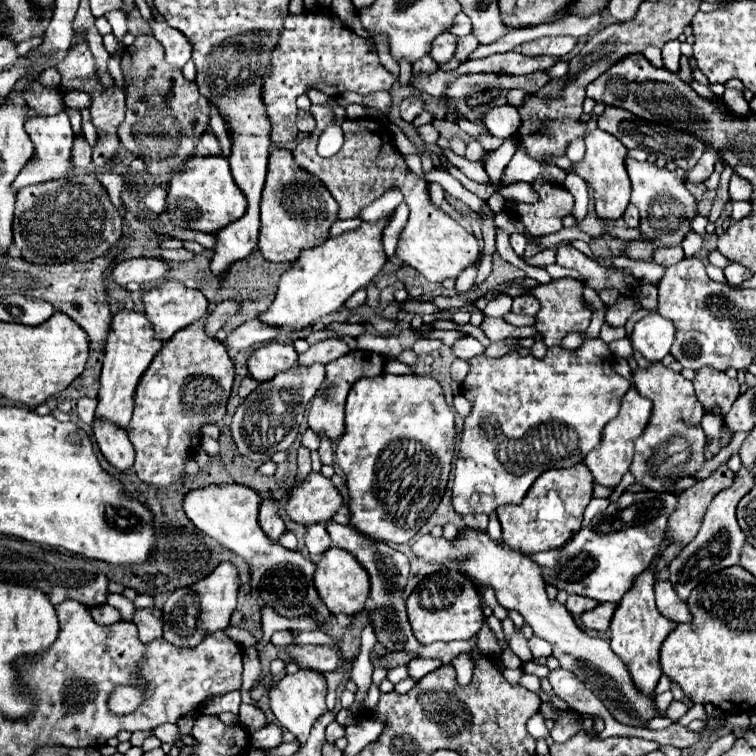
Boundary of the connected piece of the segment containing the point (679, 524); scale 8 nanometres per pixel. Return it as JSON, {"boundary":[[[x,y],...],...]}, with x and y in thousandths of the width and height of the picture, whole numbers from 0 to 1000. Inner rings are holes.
{"boundary":[[[955,614],[937,632],[897,653],[897,669],[884,688],[884,701],[892,709],[892,717],[902,717],[907,722],[921,709],[937,667],[950,651],[966,646],[968,635],[971,624]]]}

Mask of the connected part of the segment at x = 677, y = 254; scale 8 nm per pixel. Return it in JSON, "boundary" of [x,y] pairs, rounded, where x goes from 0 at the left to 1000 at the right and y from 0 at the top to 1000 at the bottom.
{"boundary":[[[886,325],[886,328],[868,328],[865,333],[865,344],[884,354],[884,352],[892,352],[894,347],[899,347],[905,341],[905,333],[902,333],[902,325]]]}

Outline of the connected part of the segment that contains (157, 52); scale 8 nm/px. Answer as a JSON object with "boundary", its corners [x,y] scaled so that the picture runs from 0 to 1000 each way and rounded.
{"boundary":[[[198,45],[180,48],[180,56],[164,66],[161,98],[167,108],[167,159],[159,164],[156,183],[169,201],[193,214],[201,233],[228,230],[235,217],[241,217],[257,204],[265,180],[275,169],[275,132],[270,132],[270,127],[265,124],[259,108],[243,103],[241,90],[225,87],[217,79],[217,63],[212,63],[212,56],[204,53],[204,48]]]}

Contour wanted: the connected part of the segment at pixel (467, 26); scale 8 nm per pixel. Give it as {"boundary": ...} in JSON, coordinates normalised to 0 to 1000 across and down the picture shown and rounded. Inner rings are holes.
{"boundary":[[[608,16],[608,19],[601,24],[598,37],[595,37],[593,42],[603,45],[603,48],[616,48],[616,45],[622,45],[622,42],[624,42],[624,32],[622,32],[619,21],[616,21],[614,16]]]}

